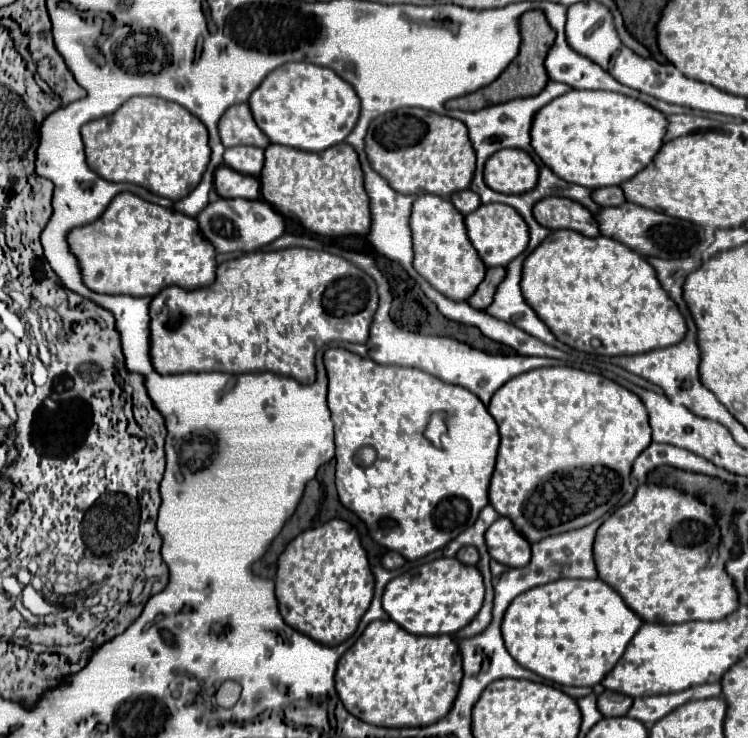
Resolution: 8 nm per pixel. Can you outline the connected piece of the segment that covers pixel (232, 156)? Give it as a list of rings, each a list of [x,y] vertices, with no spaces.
[[[252,146],[226,148],[224,164],[234,168],[236,172],[242,172],[242,174],[258,178],[262,168],[264,168],[264,150],[252,148]]]

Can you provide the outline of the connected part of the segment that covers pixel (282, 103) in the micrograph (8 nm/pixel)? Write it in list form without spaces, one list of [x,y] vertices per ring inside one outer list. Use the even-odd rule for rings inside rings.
[[[292,62],[270,72],[252,92],[250,110],[260,130],[272,144],[284,144],[308,152],[322,152],[346,140],[360,118],[356,90],[334,70],[310,62]]]

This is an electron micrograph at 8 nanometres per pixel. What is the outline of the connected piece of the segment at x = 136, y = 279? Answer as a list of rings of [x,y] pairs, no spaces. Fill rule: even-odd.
[[[132,192],[118,194],[104,216],[100,216],[90,226],[80,226],[68,234],[68,244],[72,246],[86,286],[100,294],[130,294],[130,296],[154,296],[156,292],[164,290],[166,286],[180,286],[180,288],[196,288],[196,286],[210,286],[216,280],[216,248],[200,234],[198,220],[186,216],[182,212],[152,204],[142,200]]]

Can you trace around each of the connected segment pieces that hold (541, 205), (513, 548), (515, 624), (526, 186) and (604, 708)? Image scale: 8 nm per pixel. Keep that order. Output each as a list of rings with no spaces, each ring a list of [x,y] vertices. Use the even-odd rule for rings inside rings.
[[[544,198],[534,206],[534,218],[548,230],[572,228],[584,236],[596,238],[600,234],[598,220],[580,202],[570,198]]]
[[[498,518],[486,532],[488,552],[506,566],[526,566],[530,562],[530,542],[516,532],[508,518]]]
[[[562,578],[538,588],[532,588],[512,600],[504,614],[502,636],[508,652],[516,662],[538,676],[562,686],[596,686],[622,658],[628,642],[644,622],[630,610],[620,594],[604,580],[570,580]]]
[[[506,148],[492,154],[484,168],[486,184],[504,194],[524,194],[536,188],[538,184],[538,166],[524,152],[516,148]]]
[[[604,692],[598,696],[598,710],[604,716],[626,716],[626,712],[632,706],[632,698],[630,696],[618,696],[616,692]]]

